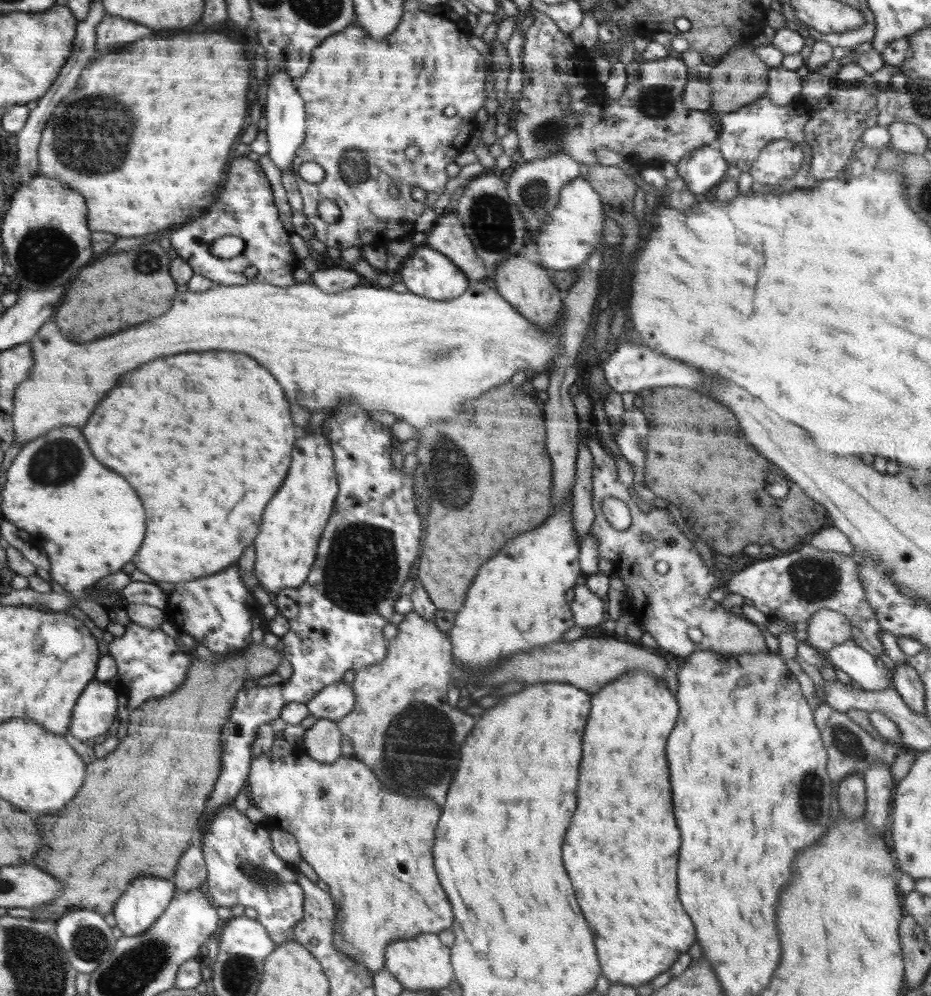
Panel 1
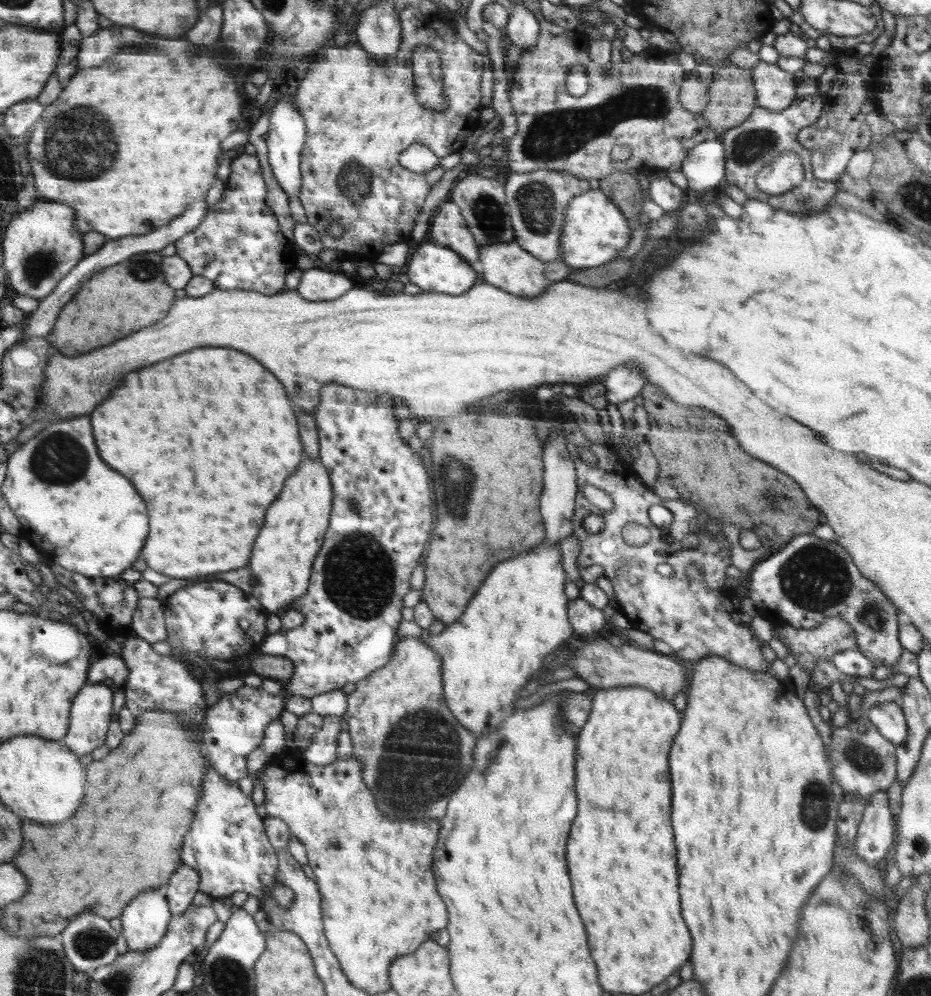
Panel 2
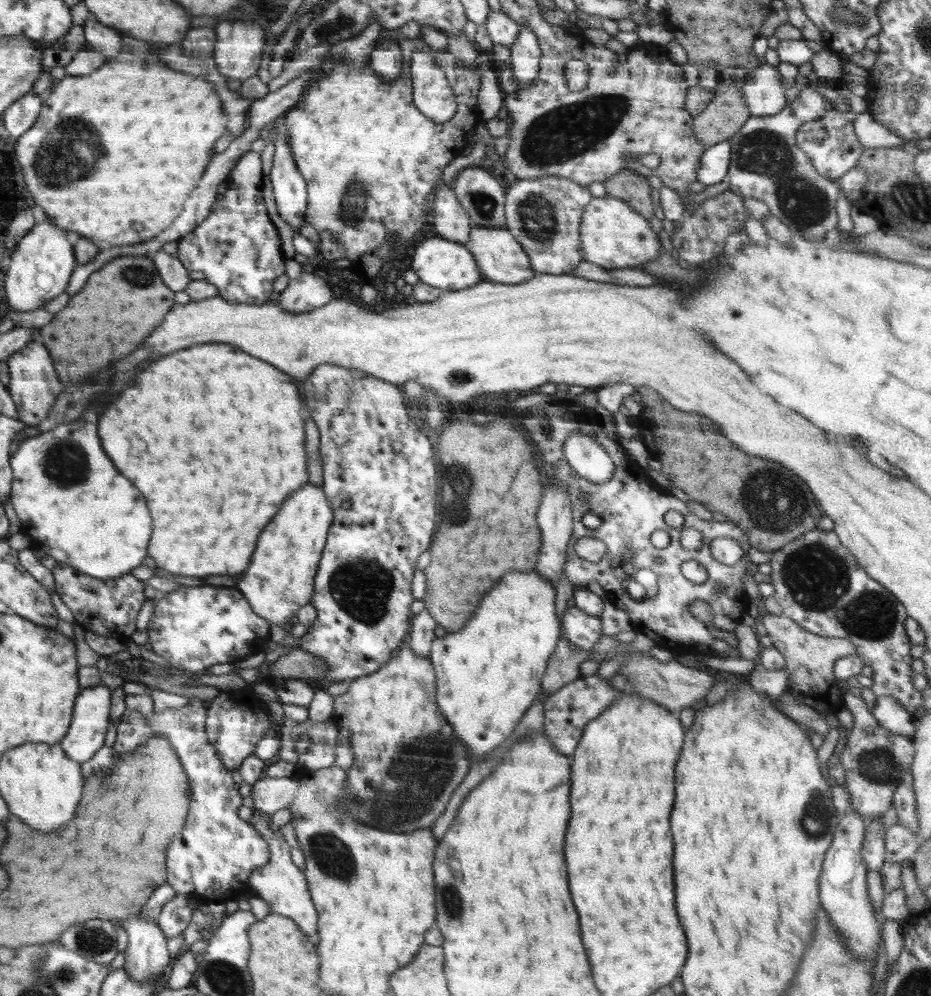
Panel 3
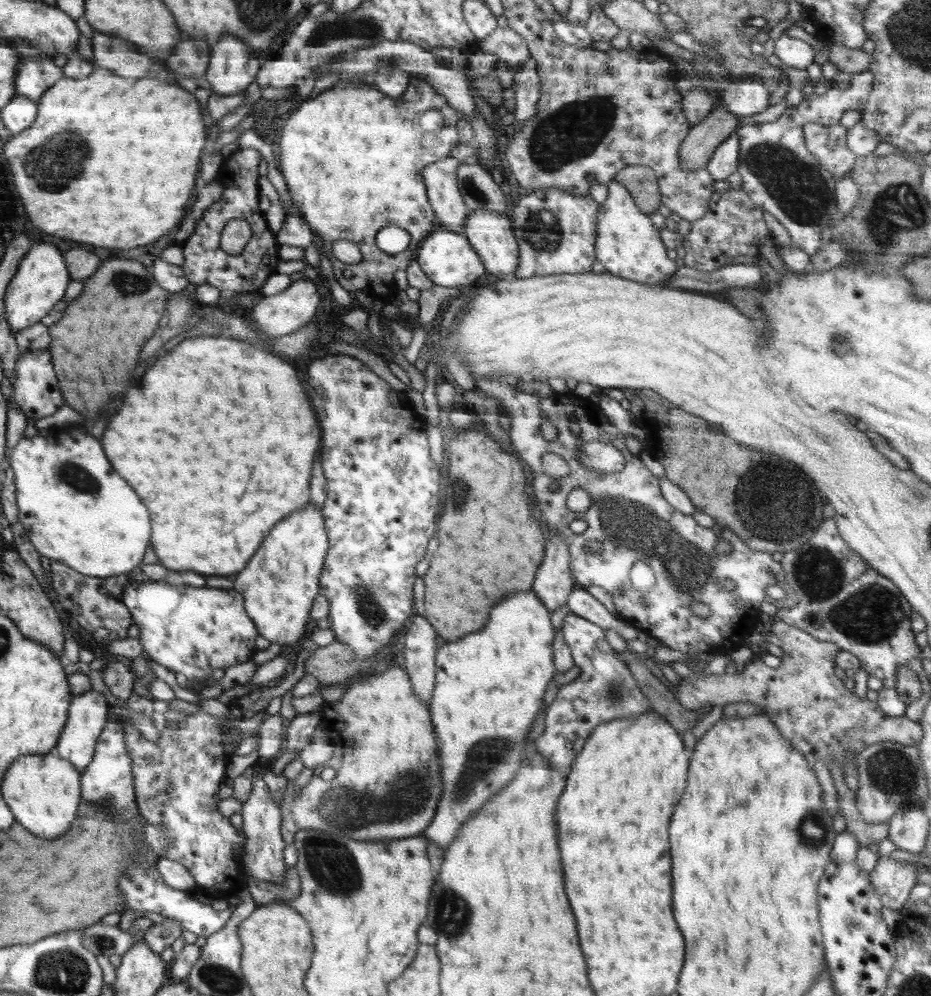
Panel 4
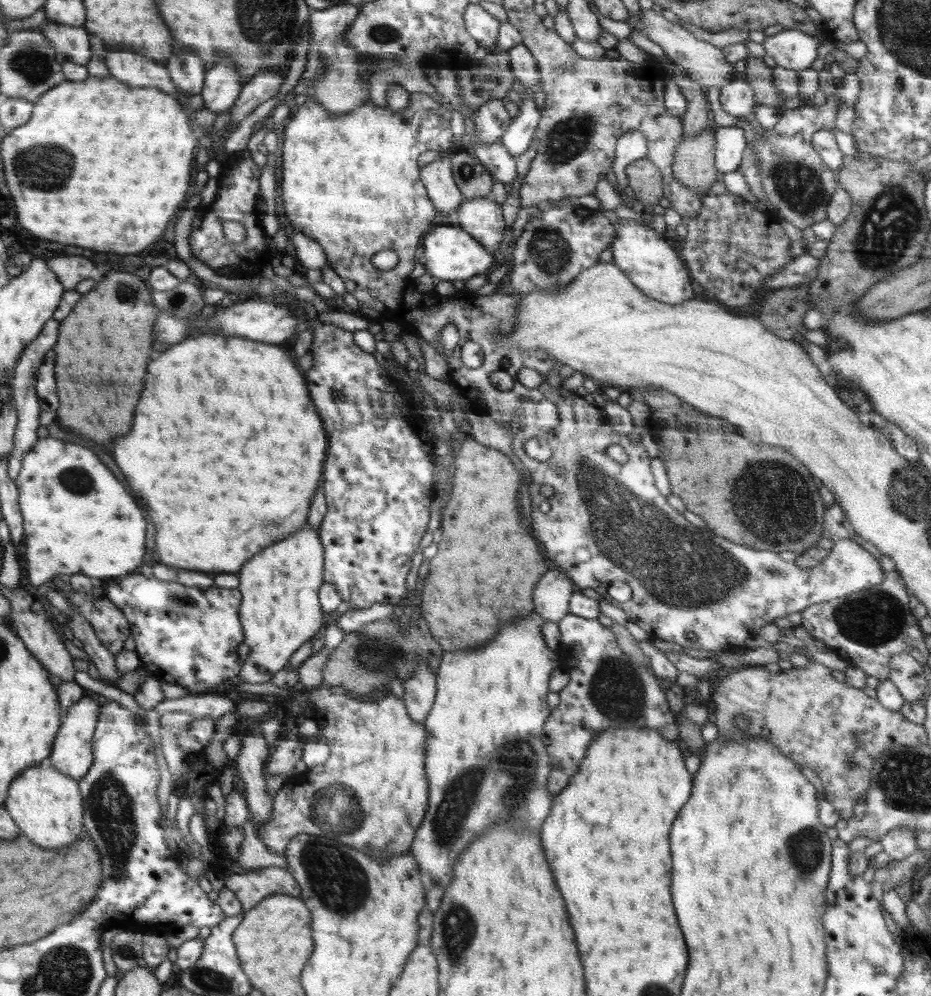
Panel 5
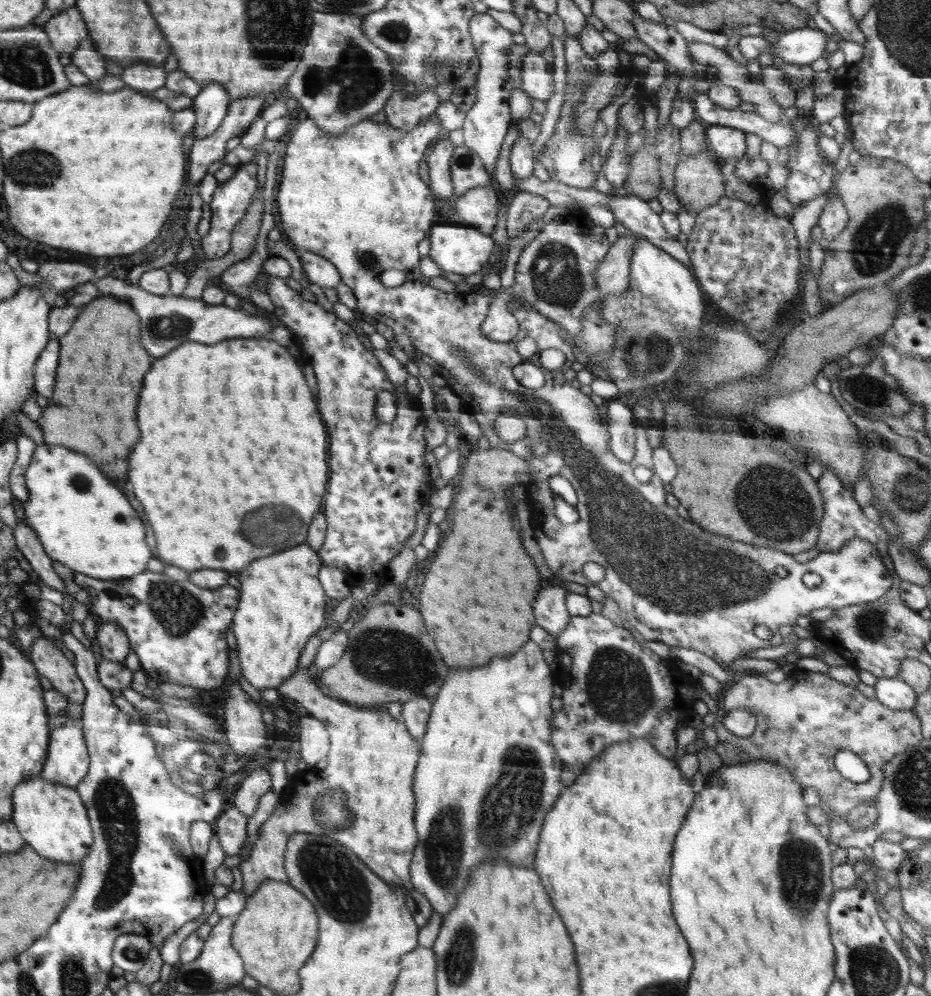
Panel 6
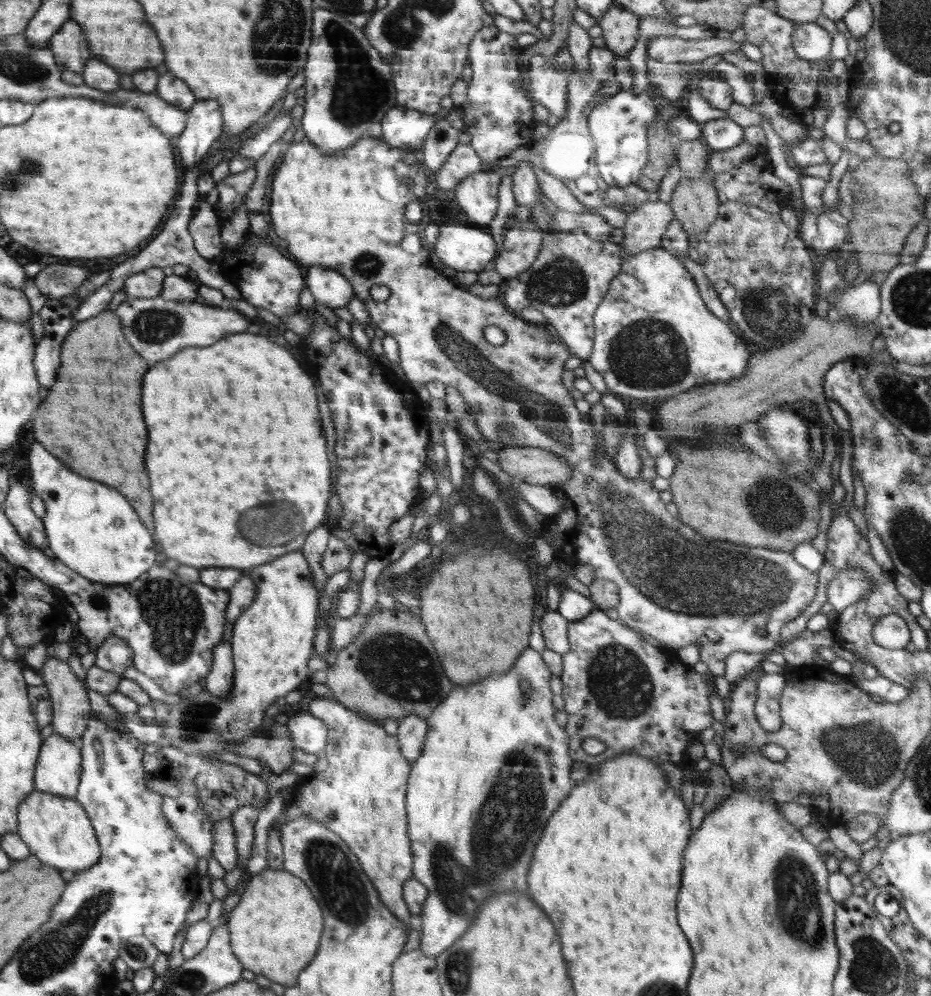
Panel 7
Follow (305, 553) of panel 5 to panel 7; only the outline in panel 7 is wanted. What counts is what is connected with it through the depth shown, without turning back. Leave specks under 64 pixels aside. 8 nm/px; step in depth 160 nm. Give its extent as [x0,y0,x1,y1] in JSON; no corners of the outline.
[162,550,319,760]

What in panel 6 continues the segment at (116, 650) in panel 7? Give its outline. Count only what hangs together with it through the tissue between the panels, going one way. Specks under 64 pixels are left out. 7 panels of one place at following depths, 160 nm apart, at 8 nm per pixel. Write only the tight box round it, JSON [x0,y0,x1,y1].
[96,621,132,663]

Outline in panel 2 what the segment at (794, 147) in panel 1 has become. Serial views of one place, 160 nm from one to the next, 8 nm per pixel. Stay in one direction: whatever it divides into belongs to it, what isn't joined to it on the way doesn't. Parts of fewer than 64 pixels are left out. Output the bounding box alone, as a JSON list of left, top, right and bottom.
[755,151,804,195]

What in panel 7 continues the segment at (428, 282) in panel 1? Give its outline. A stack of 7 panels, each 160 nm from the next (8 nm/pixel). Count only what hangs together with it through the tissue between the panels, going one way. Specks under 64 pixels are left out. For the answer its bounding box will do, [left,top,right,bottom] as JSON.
[435,224,494,273]

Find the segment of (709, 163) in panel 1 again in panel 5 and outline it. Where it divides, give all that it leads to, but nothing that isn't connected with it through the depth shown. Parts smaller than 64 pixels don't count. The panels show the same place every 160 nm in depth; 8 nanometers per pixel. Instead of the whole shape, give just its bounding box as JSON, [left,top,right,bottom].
[715,126,746,173]

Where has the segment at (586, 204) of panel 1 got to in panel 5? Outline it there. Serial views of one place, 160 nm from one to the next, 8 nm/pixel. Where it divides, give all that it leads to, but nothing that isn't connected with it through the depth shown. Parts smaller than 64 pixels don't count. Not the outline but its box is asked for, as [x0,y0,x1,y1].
[611,132,694,304]

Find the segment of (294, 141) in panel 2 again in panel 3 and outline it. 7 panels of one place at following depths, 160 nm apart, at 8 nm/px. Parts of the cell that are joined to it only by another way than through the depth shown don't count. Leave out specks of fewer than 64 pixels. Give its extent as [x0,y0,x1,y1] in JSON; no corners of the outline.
[269,135,307,231]

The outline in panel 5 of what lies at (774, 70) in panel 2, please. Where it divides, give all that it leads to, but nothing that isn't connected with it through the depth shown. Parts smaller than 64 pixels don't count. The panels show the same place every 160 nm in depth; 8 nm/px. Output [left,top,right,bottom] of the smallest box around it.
[720,80,754,117]

